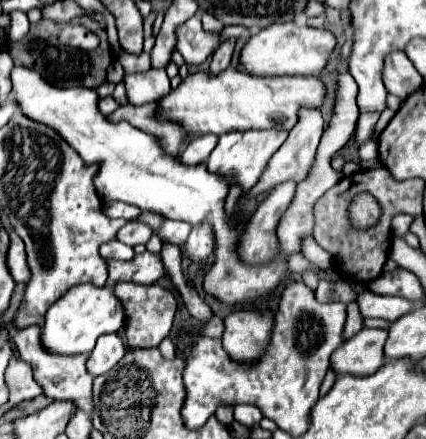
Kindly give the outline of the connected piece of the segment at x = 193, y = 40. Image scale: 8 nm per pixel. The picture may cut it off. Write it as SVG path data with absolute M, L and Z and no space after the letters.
M196 16L176 28L176 50L188 64L202 64L218 48L218 42L218 32L204 32Z

